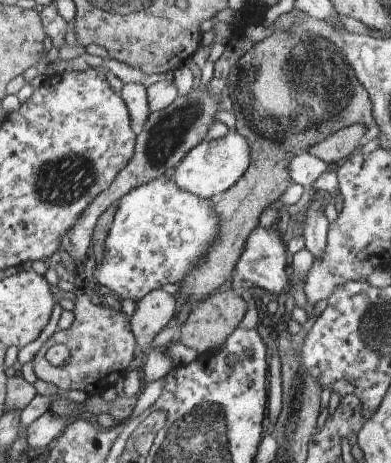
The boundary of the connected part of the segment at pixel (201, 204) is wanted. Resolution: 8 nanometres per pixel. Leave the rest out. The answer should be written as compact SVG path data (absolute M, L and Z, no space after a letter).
M162 176L154 182L147 183L136 190L132 190L127 196L124 196L119 204L115 218L113 219L111 230L107 236L105 242L105 256L102 259L102 262L94 270L94 276L98 284L98 292L105 291L114 295L120 301L123 299L132 299L134 302L142 300L142 298L147 297L148 294L151 294L154 290L161 289L162 286L166 284L180 285L184 280L205 260L205 255L208 255L208 252L212 250L213 244L216 243L216 238L220 234L220 220L216 215L216 210L214 210L214 205L220 200L219 197L212 199L206 199L203 197L198 197L192 192L186 192L186 190L180 189L173 178L168 178L168 176Z

